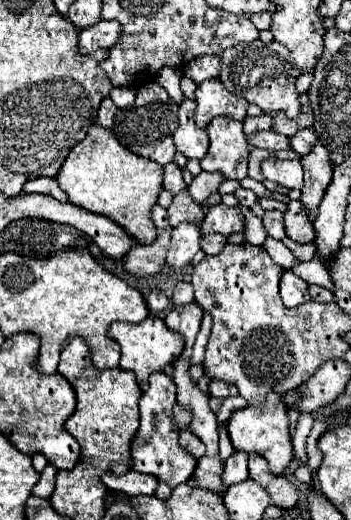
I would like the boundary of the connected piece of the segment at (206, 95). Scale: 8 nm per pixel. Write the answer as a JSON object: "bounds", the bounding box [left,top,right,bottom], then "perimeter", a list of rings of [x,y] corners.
{"bounds":[194,78,248,128],"perimeter":[[[218,78],[204,80],[196,88],[196,114],[194,120],[198,126],[206,128],[216,116],[230,116],[236,120],[244,120],[248,112],[248,100],[242,100],[242,96],[234,96],[232,92],[226,92],[222,88],[222,82]]]}

